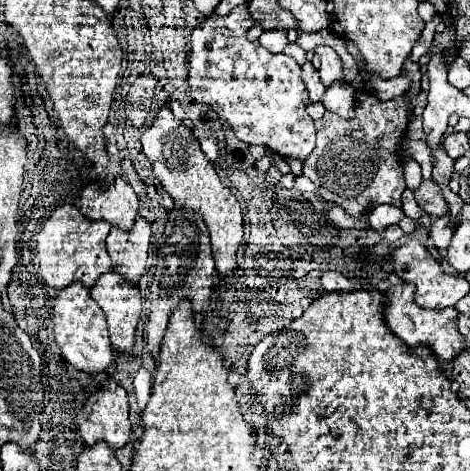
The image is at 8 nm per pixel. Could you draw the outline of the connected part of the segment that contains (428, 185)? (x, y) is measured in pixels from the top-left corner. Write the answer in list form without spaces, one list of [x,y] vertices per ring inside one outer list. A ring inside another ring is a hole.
[[[422,181],[420,187],[414,189],[414,199],[432,217],[448,215],[448,205],[442,197],[440,187],[434,181]]]

